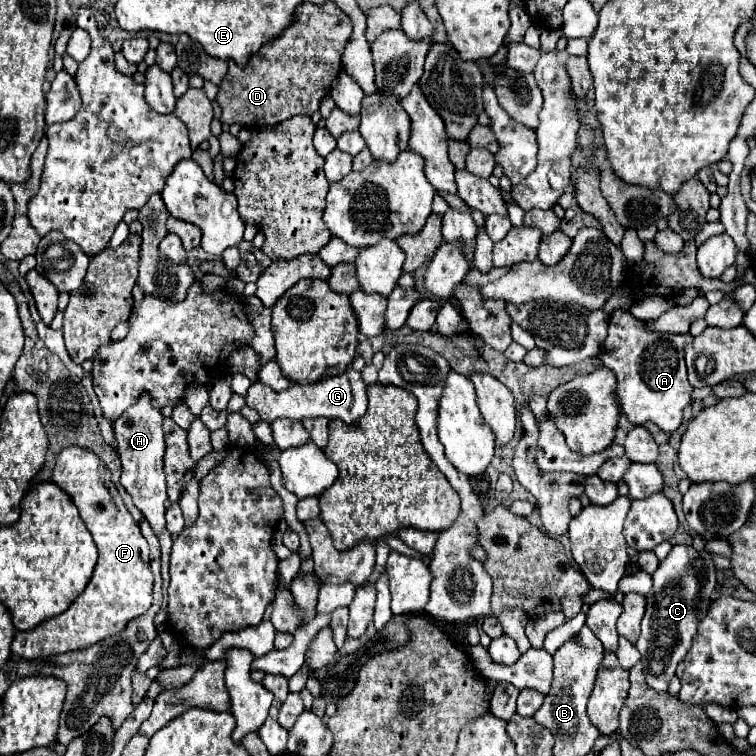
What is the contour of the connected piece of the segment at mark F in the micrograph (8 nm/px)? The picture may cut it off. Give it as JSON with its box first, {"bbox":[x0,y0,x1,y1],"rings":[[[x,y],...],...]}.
{"bbox":[11,446,153,660],"rings":[[[69,446],[57,456],[53,482],[59,484],[79,508],[79,514],[97,544],[99,562],[83,594],[79,594],[79,598],[63,614],[41,622],[33,630],[15,632],[11,650],[25,660],[81,650],[107,636],[119,634],[129,620],[147,612],[153,602],[149,544],[139,532],[139,526],[135,524],[127,506],[123,504],[121,494],[111,482],[111,470],[107,470],[103,460],[85,448]]]}

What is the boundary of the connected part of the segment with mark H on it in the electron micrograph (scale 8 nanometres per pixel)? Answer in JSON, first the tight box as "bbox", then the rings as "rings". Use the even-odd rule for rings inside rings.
{"bbox":[115,396,165,536],"rings":[[[139,396],[119,420],[115,420],[115,438],[117,438],[117,454],[123,464],[121,484],[127,488],[127,492],[133,498],[133,504],[141,510],[145,520],[151,524],[153,532],[159,536],[159,532],[165,532],[165,474],[163,474],[163,454],[165,454],[165,442],[163,442],[163,414],[159,408],[151,404],[151,396]]]}

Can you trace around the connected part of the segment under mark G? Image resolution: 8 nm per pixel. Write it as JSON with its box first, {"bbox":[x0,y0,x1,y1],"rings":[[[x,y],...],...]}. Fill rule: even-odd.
{"bbox":[247,368,367,424],"rings":[[[347,368],[339,376],[323,376],[323,380],[317,380],[315,384],[291,384],[283,392],[271,392],[269,386],[257,382],[247,390],[247,406],[253,408],[263,422],[271,424],[277,418],[289,418],[289,420],[305,420],[305,418],[339,418],[347,424],[359,420],[363,412],[367,410],[367,394],[365,394],[365,382],[359,372]]]}

